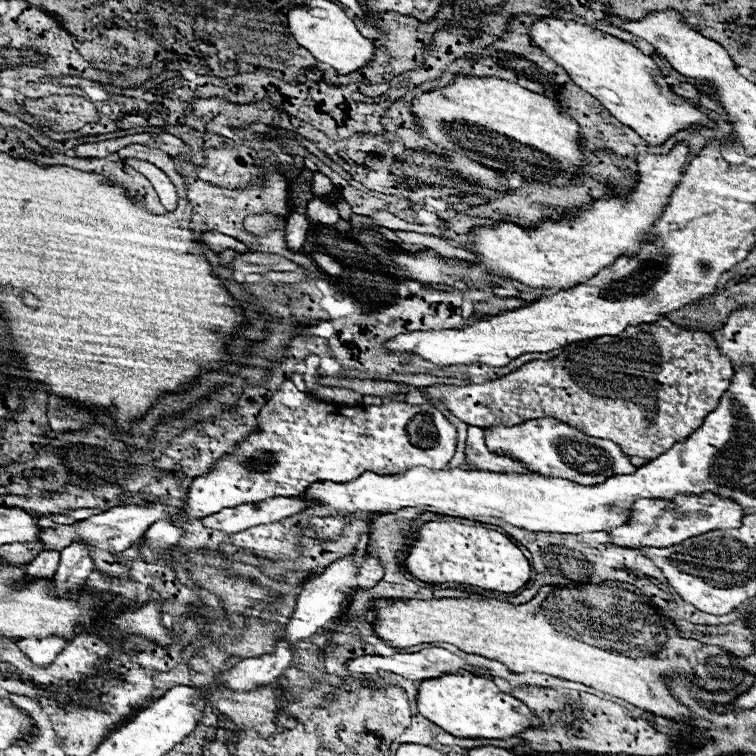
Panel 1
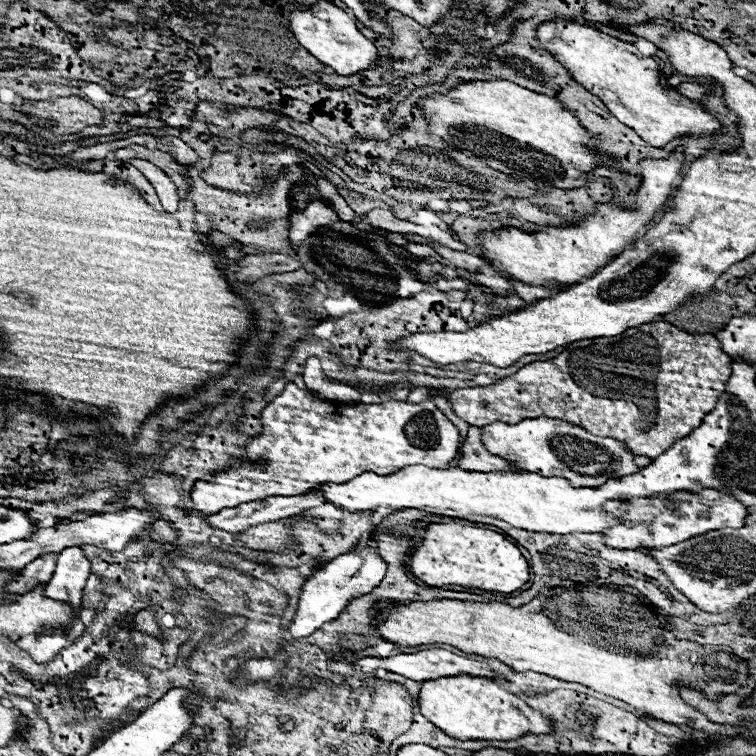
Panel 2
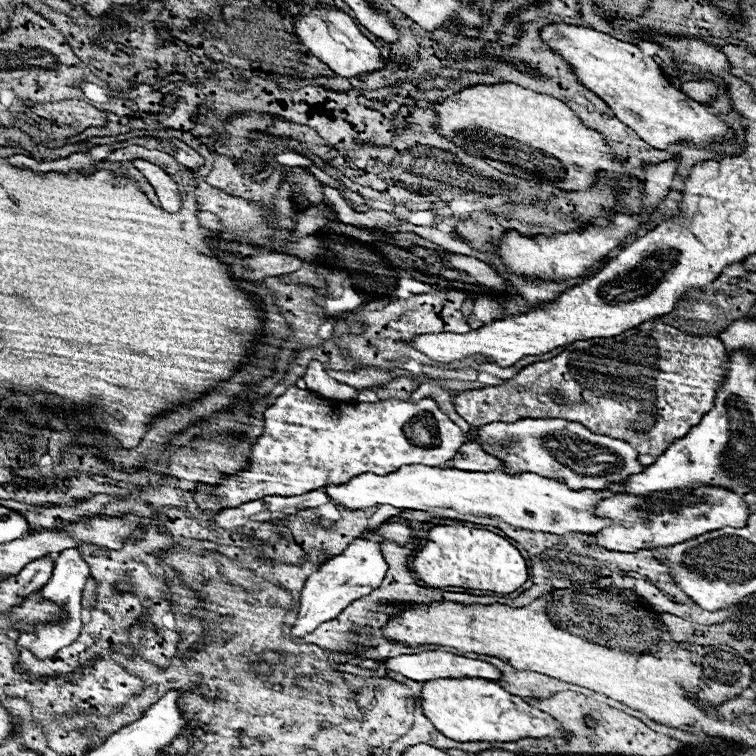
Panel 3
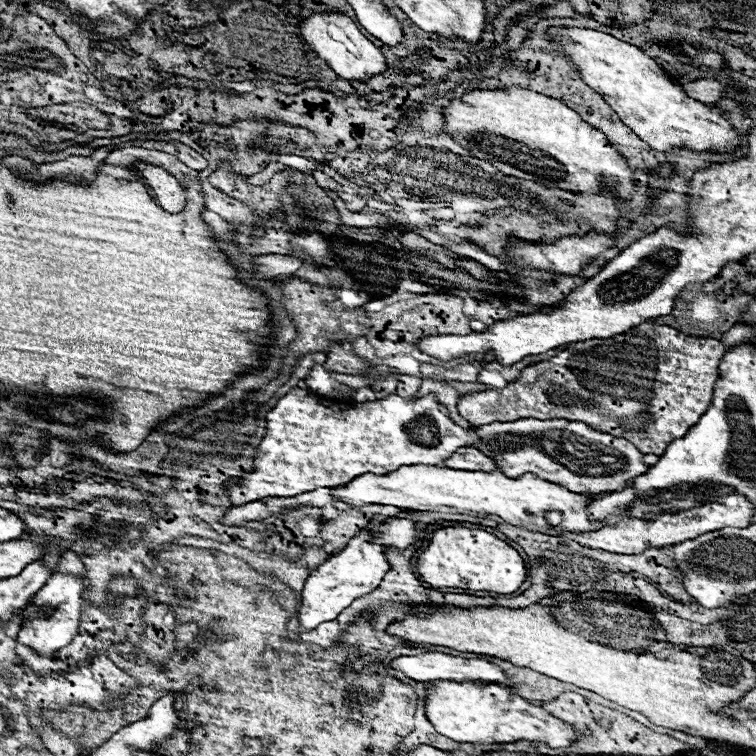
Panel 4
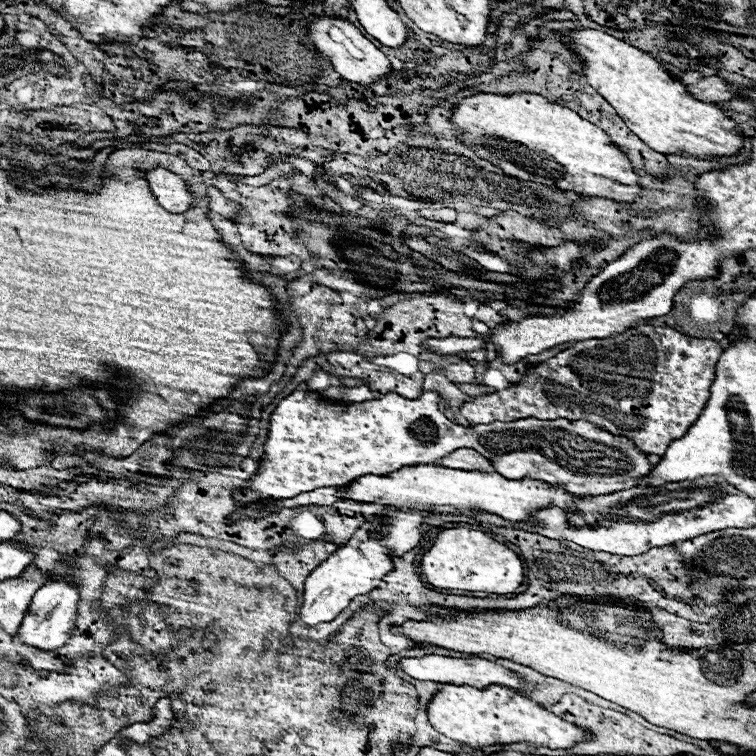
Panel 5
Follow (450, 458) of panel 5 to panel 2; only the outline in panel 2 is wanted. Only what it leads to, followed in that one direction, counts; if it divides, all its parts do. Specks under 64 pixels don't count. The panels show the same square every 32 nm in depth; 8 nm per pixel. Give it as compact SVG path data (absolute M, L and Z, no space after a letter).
M470 426L466 442L460 450L458 468L462 470L474 470L474 472L510 472L510 462L504 462L504 458L496 458L494 454L488 454L484 450L480 440L480 428Z

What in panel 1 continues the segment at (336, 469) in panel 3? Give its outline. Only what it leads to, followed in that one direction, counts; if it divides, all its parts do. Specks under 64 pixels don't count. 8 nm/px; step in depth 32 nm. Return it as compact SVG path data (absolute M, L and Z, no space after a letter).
M290 380L264 404L258 414L260 430L250 434L236 446L234 454L216 462L206 476L192 480L188 488L188 502L182 508L184 518L204 518L220 512L226 506L240 506L244 502L262 502L264 498L276 496L298 496L316 482L350 482L362 472L376 474L398 474L412 466L428 466L432 470L446 468L456 452L456 428L442 416L432 404L406 404L406 402L384 402L380 406L358 404L358 416L348 418L340 414L340 404L322 402L310 392L300 392Z

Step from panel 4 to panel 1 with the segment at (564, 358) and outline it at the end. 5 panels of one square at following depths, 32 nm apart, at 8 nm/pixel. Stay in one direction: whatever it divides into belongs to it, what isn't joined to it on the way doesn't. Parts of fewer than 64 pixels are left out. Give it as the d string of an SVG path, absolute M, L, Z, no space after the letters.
M660 318L654 324L630 326L620 336L572 342L558 358L528 362L516 372L486 384L426 386L424 394L430 400L442 400L454 416L470 426L514 426L534 418L556 418L596 438L614 440L630 456L654 460L682 438L688 438L702 424L704 416L718 406L720 394L728 388L732 374L730 358L720 354L718 344L710 334L686 330Z

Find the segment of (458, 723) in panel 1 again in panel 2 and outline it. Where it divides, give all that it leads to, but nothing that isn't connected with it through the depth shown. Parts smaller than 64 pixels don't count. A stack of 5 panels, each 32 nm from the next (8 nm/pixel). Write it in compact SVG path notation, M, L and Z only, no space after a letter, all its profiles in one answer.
M452 676L428 680L420 690L420 712L446 736L456 740L516 740L526 734L552 734L550 718L530 708L524 700L502 690L490 678Z

